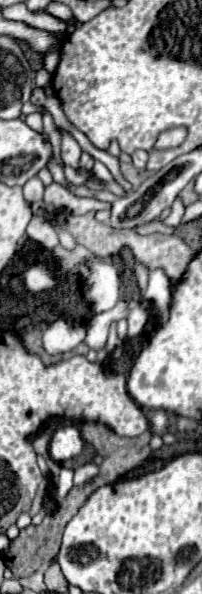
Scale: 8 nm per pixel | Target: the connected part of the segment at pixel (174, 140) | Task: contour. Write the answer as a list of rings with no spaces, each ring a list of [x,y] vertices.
[[[172,128],[160,134],[156,148],[172,148],[172,146],[180,146],[186,138],[186,130],[184,128]]]

